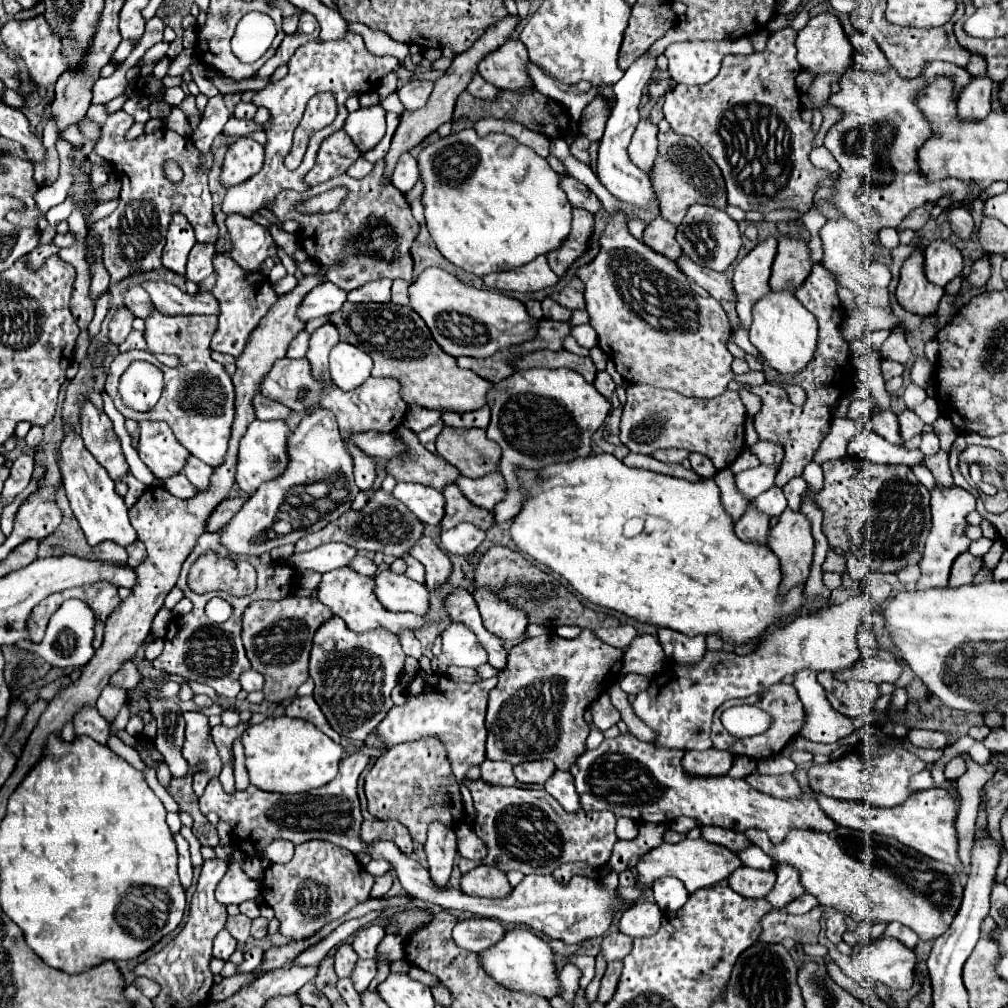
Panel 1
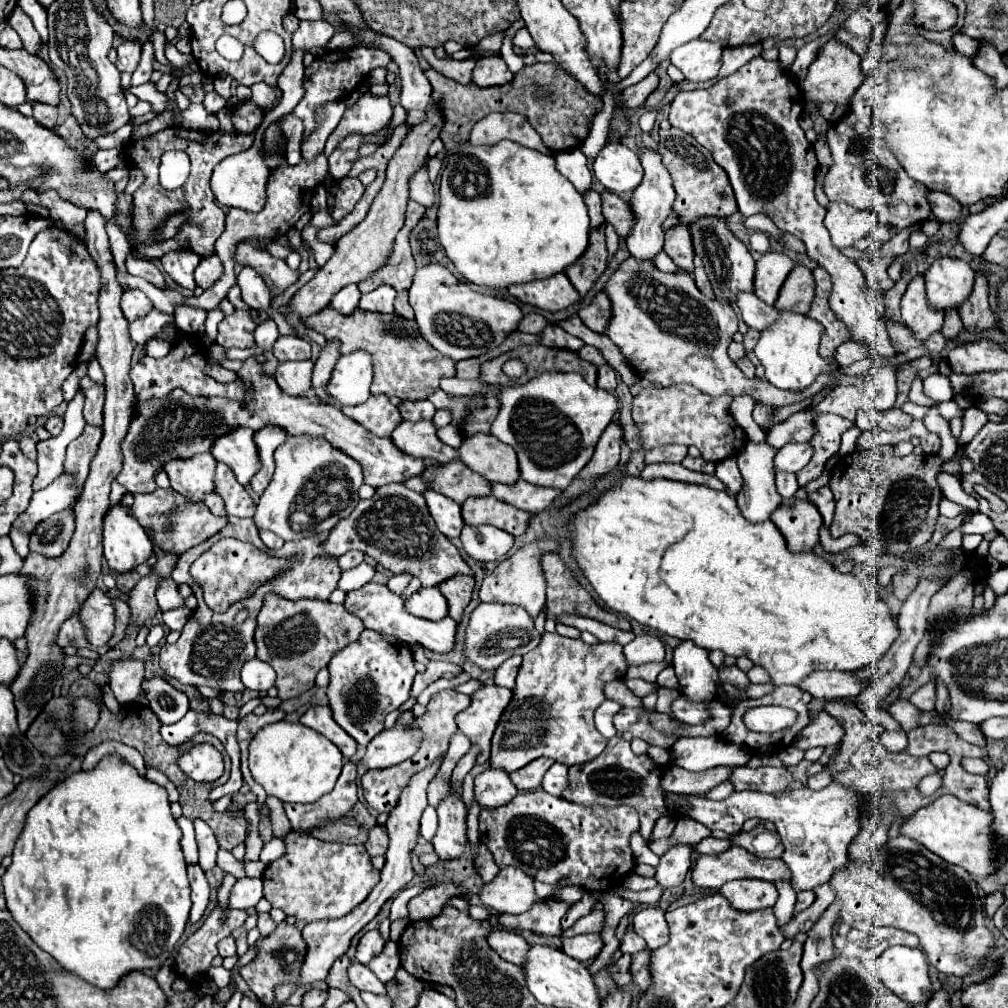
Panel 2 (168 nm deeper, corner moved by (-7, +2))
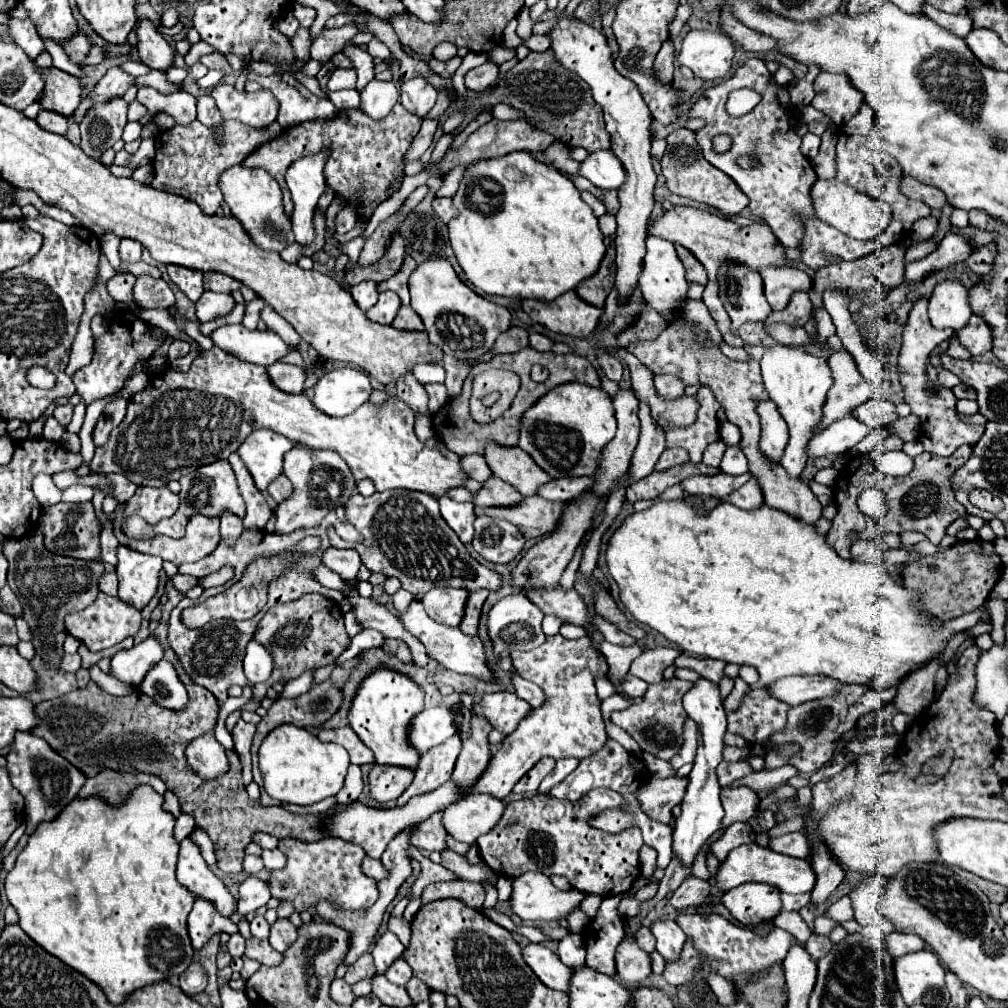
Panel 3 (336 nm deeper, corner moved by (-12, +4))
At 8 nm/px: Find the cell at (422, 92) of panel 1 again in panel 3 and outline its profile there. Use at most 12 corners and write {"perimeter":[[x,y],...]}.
{"perimeter":[[416,77],[400,87],[402,107],[426,117],[438,91]]}

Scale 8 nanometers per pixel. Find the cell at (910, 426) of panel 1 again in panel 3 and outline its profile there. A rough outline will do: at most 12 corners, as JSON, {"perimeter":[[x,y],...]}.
{"perimeter":[[872,397],[852,409],[852,417],[880,429],[896,417],[894,403]]}

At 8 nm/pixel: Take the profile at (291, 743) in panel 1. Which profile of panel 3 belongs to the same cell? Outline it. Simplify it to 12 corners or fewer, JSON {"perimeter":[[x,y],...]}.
{"perimeter":[[282,725],[262,741],[266,793],[312,805],[336,795],[348,751]]}

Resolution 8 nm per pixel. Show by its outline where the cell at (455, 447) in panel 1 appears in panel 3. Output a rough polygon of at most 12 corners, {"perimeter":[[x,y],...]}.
{"perimeter":[[488,443],[486,463],[524,497],[552,481],[520,447]]}

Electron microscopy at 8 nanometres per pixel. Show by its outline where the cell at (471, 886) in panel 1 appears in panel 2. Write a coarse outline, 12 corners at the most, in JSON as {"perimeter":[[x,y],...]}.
{"perimeter":[[513,865],[481,887],[479,899],[499,913],[525,913],[533,879]]}

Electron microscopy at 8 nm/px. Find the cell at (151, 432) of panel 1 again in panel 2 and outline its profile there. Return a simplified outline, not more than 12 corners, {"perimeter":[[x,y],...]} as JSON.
{"perimeter":[[211,453],[163,465],[175,491],[203,501],[213,491]]}

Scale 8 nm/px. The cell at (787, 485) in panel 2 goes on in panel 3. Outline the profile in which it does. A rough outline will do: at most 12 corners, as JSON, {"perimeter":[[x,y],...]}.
{"perimeter":[[766,349],[764,389],[788,423],[780,463],[800,477],[832,385],[824,359]]}

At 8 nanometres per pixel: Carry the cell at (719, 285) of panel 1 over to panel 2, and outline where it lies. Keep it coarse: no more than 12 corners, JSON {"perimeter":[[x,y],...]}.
{"perimeter":[[749,291],[737,293],[743,321],[757,331],[777,319],[777,309]]}

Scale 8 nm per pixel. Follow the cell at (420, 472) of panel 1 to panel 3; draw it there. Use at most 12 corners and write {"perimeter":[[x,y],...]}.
{"perimeter":[[496,477],[474,499],[480,507],[514,507],[522,495]]}

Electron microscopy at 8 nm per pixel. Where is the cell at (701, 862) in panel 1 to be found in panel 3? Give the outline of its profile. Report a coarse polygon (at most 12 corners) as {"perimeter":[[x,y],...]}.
{"perimeter":[[754,843],[730,851],[716,885],[768,883],[782,893],[816,885],[806,859]]}

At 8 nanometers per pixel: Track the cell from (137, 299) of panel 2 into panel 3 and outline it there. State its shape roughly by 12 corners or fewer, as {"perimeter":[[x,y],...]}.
{"perimeter":[[140,275],[134,299],[144,307],[172,307],[164,279]]}

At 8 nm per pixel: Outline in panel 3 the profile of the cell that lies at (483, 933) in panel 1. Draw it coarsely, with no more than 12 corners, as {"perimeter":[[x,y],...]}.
{"perimeter":[[544,945],[524,959],[546,987],[570,991],[572,971]]}

